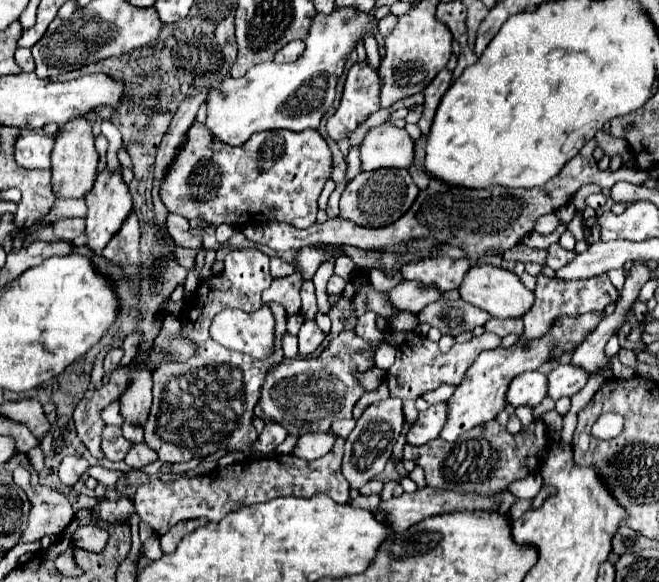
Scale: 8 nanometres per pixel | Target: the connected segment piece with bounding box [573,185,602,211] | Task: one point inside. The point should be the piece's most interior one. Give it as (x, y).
(579, 198)

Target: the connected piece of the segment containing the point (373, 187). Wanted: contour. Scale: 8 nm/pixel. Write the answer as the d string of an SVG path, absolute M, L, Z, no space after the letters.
M377 169L377 171L365 171L359 173L343 191L341 203L339 203L339 217L347 219L361 227L385 227L395 223L401 215L409 211L413 201L417 199L419 189L415 181L411 179L407 169Z

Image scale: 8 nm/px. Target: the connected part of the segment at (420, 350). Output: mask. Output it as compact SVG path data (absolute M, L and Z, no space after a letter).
M367 311L365 315L361 315L357 319L357 327L355 327L355 333L361 337L361 339L367 339L371 343L371 349L375 351L379 347L379 343L389 343L395 347L397 351L397 359L395 363L391 365L391 369L387 371L387 385L389 385L389 393L391 397L399 397L403 401L403 411L405 411L405 429L403 433L409 429L409 425L417 419L417 407L415 407L415 401L427 393L427 391L433 391L437 389L439 385L443 383L449 383L449 385L459 385L463 375L467 373L467 369L473 365L473 361L477 359L477 355L481 351L487 351L487 349L497 349L501 345L501 339L495 335L495 333L483 333L479 337L473 337L471 341L467 343L455 343L455 347L443 355L439 353L439 347L437 343L429 341L427 337L423 335L417 335L415 331L397 331L397 329L387 329L387 331L379 331L377 329L377 315L373 311Z

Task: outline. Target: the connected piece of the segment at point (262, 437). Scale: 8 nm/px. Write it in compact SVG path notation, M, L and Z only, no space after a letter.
M270 422L265 425L254 443L254 449L264 455L272 453L287 437L286 429L279 423Z

